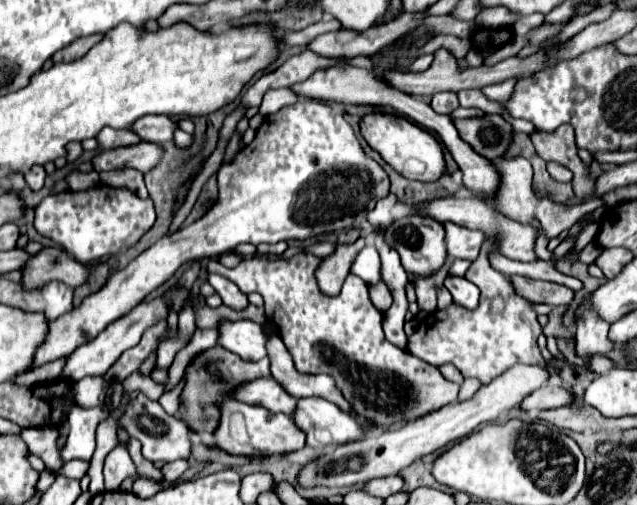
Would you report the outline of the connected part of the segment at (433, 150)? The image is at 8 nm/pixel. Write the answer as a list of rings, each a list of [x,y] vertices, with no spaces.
[[[371,114],[361,122],[361,134],[367,144],[381,154],[381,158],[401,176],[419,182],[437,182],[443,174],[447,174],[447,164],[443,156],[443,146],[439,140],[421,126],[415,126],[411,120],[393,114]]]

